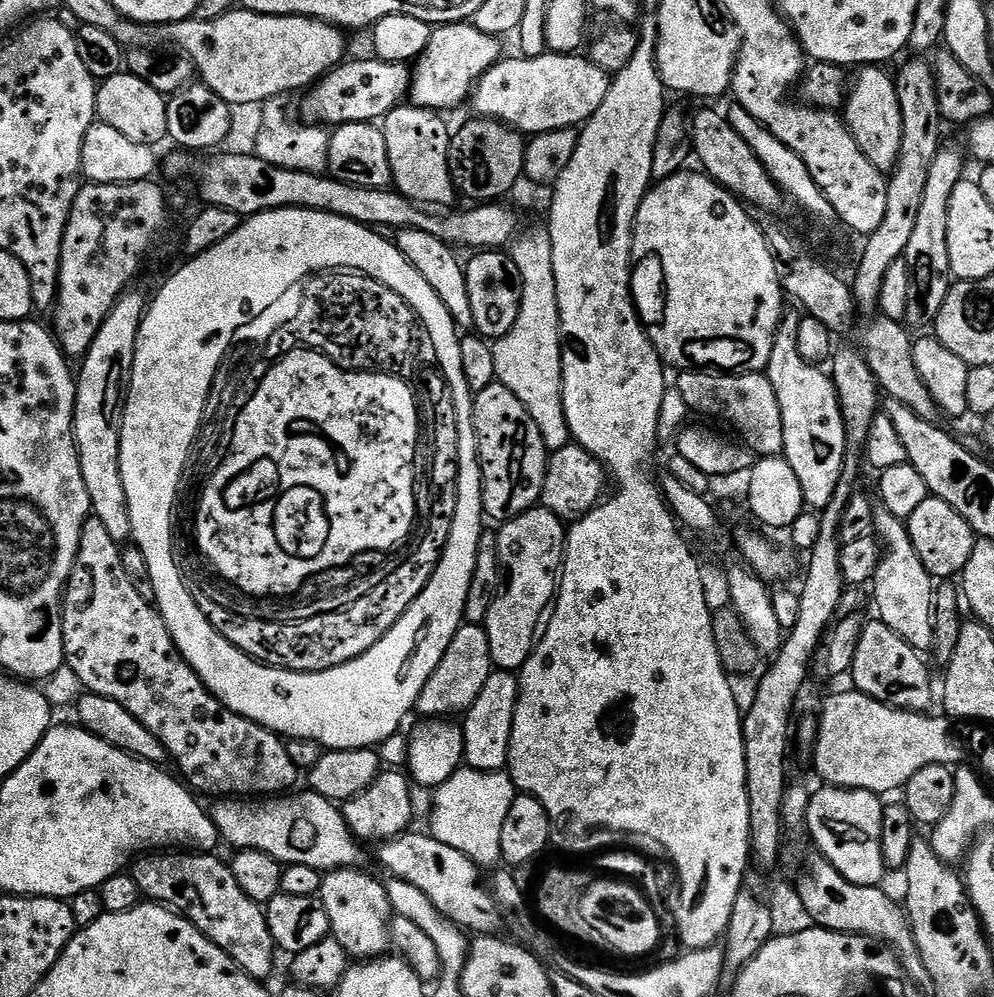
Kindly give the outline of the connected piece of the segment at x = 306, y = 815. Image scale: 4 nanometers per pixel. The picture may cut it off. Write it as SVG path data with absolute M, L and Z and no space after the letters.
M303 790L297 796L272 796L269 800L224 800L228 798L220 798L213 808L210 808L210 815L214 826L216 827L219 839L226 843L232 844L236 850L243 850L245 848L253 848L259 852L265 852L274 857L275 860L280 861L281 865L287 866L289 864L297 864L298 866L310 866L311 868L319 868L321 873L327 874L338 868L360 868L363 865L364 852L361 841L352 835L352 831L348 829L348 824L344 821L344 813L333 801L327 800L324 796L319 796L316 792L311 790Z

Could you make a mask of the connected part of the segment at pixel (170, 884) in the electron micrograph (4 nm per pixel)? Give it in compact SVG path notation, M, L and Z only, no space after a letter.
M164 850L159 854L137 855L131 861L130 875L144 894L148 894L152 884L160 884L161 901L176 900L175 911L183 914L203 936L214 941L247 976L267 981L278 957L276 943L270 934L268 913L250 899L242 886L238 886L227 863L212 854L195 850Z

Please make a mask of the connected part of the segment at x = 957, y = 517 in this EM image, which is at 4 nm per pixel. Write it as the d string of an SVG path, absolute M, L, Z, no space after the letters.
M929 494L906 523L910 542L914 542L914 550L918 550L918 558L922 558L922 566L926 566L933 581L948 582L963 573L966 562L970 562L970 554L974 554L978 537L970 522L966 522L950 502L942 502L942 498Z

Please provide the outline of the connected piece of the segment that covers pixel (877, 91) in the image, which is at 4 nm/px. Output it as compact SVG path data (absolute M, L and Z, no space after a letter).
M864 66L857 71L860 73L854 76L842 116L866 158L870 158L879 172L888 174L898 162L902 146L902 110L898 106L896 81L891 75L887 76L884 70L880 66Z

